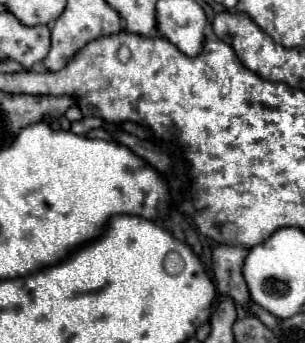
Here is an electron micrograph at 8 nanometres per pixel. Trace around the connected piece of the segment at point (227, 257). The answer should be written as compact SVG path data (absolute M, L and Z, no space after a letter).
M218 245L212 249L212 269L214 269L218 295L232 297L243 309L250 301L246 281L242 277L242 263L244 263L246 253L248 249L242 245L238 247Z

